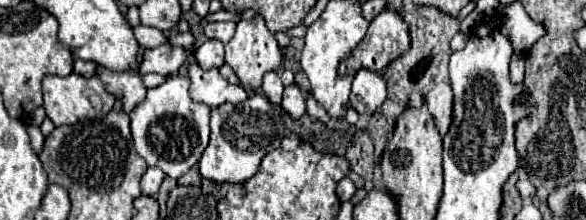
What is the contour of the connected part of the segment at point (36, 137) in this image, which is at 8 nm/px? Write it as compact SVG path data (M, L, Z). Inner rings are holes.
M29 126L29 136L31 136L31 146L33 146L33 150L37 152L37 154L41 154L43 152L43 134L41 134L41 130L37 128L37 126Z

